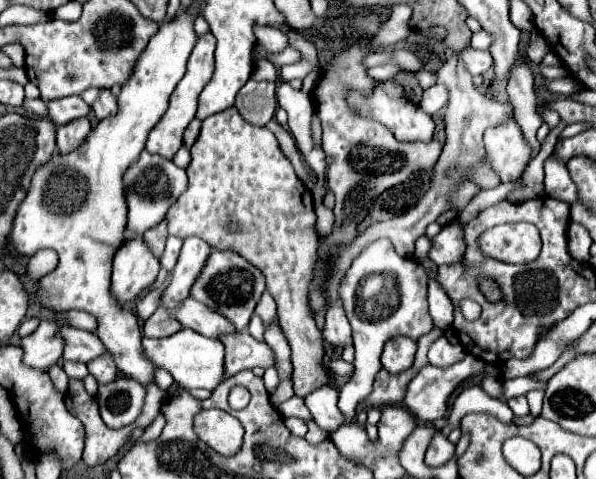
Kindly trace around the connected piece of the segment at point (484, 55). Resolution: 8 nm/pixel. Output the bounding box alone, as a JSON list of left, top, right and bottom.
[461,47,493,75]

